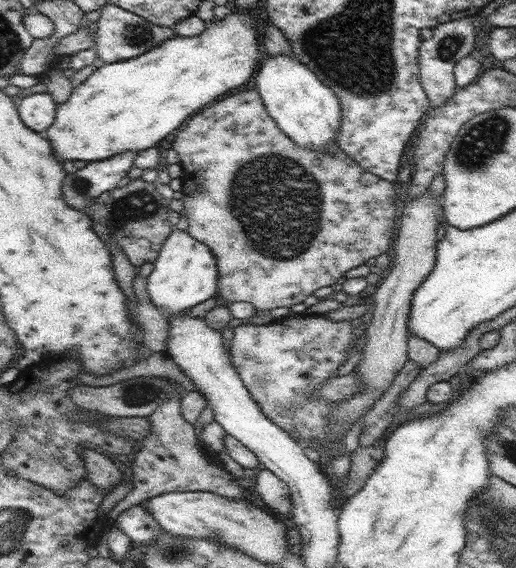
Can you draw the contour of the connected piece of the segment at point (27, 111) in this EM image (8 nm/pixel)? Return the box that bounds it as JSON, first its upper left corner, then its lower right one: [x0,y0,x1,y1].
[16,92,58,133]

